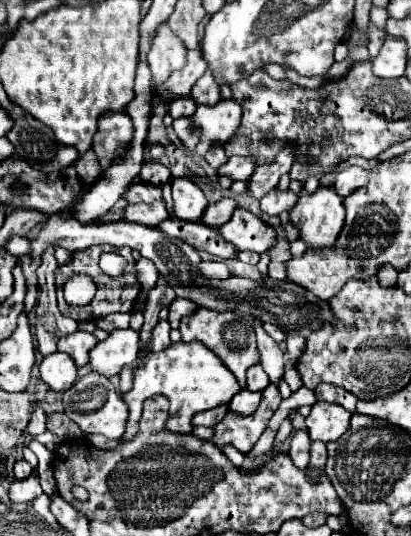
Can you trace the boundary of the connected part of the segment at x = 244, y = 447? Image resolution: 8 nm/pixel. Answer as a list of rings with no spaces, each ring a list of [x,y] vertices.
[[[269,383],[269,387],[263,391],[263,397],[261,397],[257,411],[251,417],[227,413],[225,419],[221,423],[217,423],[215,435],[211,441],[217,447],[231,443],[241,453],[249,453],[253,449],[253,445],[257,443],[257,439],[261,437],[261,433],[265,431],[265,427],[267,427],[269,419],[273,417],[273,413],[277,411],[279,403],[281,403],[281,395],[279,395],[277,385]]]

